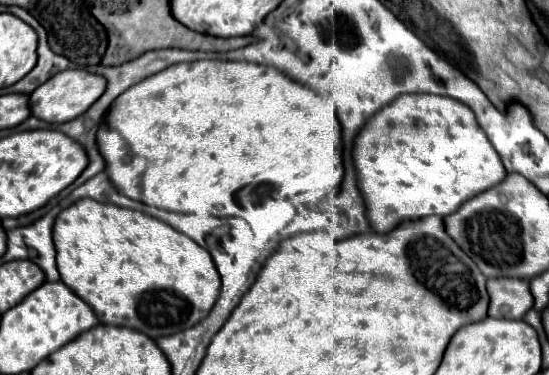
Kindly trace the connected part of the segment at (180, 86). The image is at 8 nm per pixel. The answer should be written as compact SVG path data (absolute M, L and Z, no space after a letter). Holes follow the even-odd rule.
M193 61L193 63L179 63L179 65L171 65L165 71L159 71L157 75L143 79L141 83L137 83L137 87L131 87L129 91L125 91L125 95L121 95L121 99L117 99L117 103L113 105L113 111L109 111L109 119L105 121L105 127L101 127L101 135L97 135L99 139L99 147L101 147L101 155L107 161L107 175L109 179L113 179L115 187L123 191L123 195L143 201L147 205L159 207L159 209L167 209L167 211L175 211L175 213L193 213L193 199L197 199L197 207L201 207L201 213L207 215L217 215L217 217L243 217L255 235L259 235L261 245L267 251L275 251L277 247L273 247L273 235L281 235L281 227L285 227L285 219L287 219L287 203L291 203L289 199L295 199L295 195L291 193L287 195L277 195L273 189L275 185L297 185L297 189L301 189L301 193L307 191L337 191L337 187L341 187L343 175L345 175L345 167L343 167L343 143L341 143L341 123L337 113L327 105L327 101L317 95L315 91L311 91L309 87L305 87L303 83L287 77L285 73L269 67L269 65L257 65L257 63L247 63L247 61ZM317 143L321 143L321 157L317 157Z

